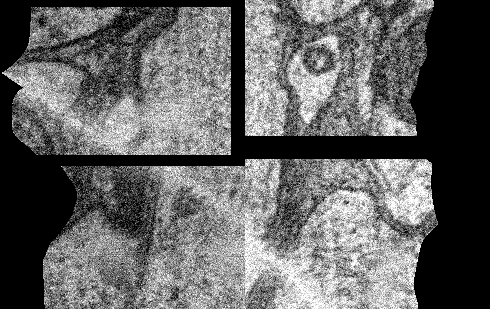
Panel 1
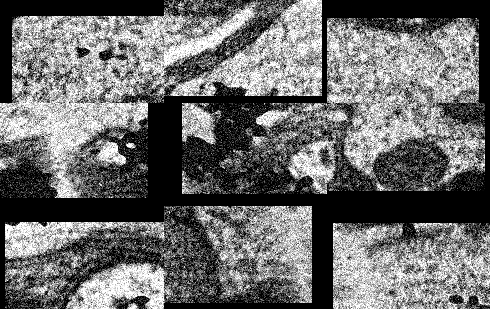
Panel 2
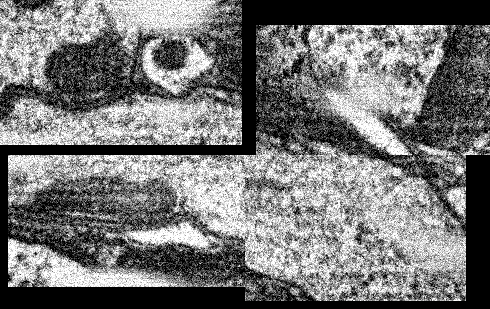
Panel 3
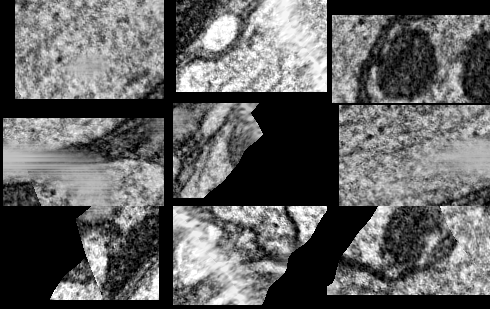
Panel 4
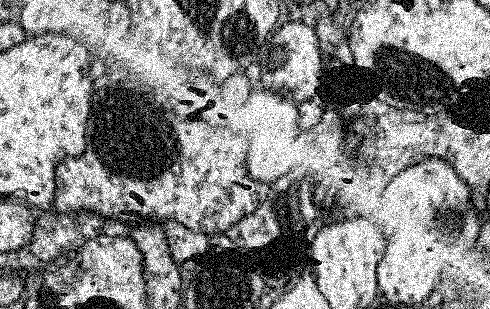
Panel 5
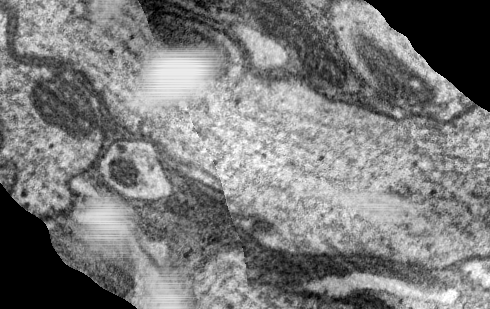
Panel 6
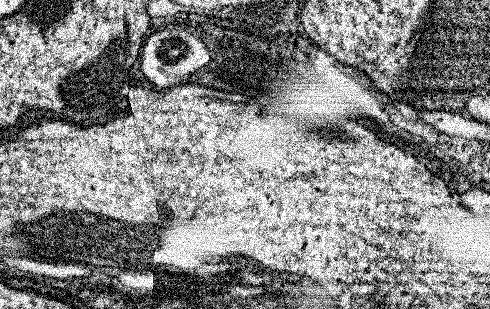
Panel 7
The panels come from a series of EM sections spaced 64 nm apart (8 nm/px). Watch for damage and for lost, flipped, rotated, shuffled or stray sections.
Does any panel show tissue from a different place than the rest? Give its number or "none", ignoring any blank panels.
5

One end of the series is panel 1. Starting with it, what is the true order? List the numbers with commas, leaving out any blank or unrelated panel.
1, 4, 2, 6, 3, 7

